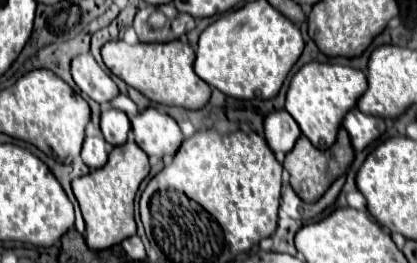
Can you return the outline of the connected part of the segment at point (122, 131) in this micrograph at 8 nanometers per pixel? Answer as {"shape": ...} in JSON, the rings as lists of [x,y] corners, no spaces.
{"shape":[[[107,108],[101,112],[101,132],[111,146],[125,144],[129,130],[131,130],[131,122],[127,114],[123,114],[121,110]]]}

